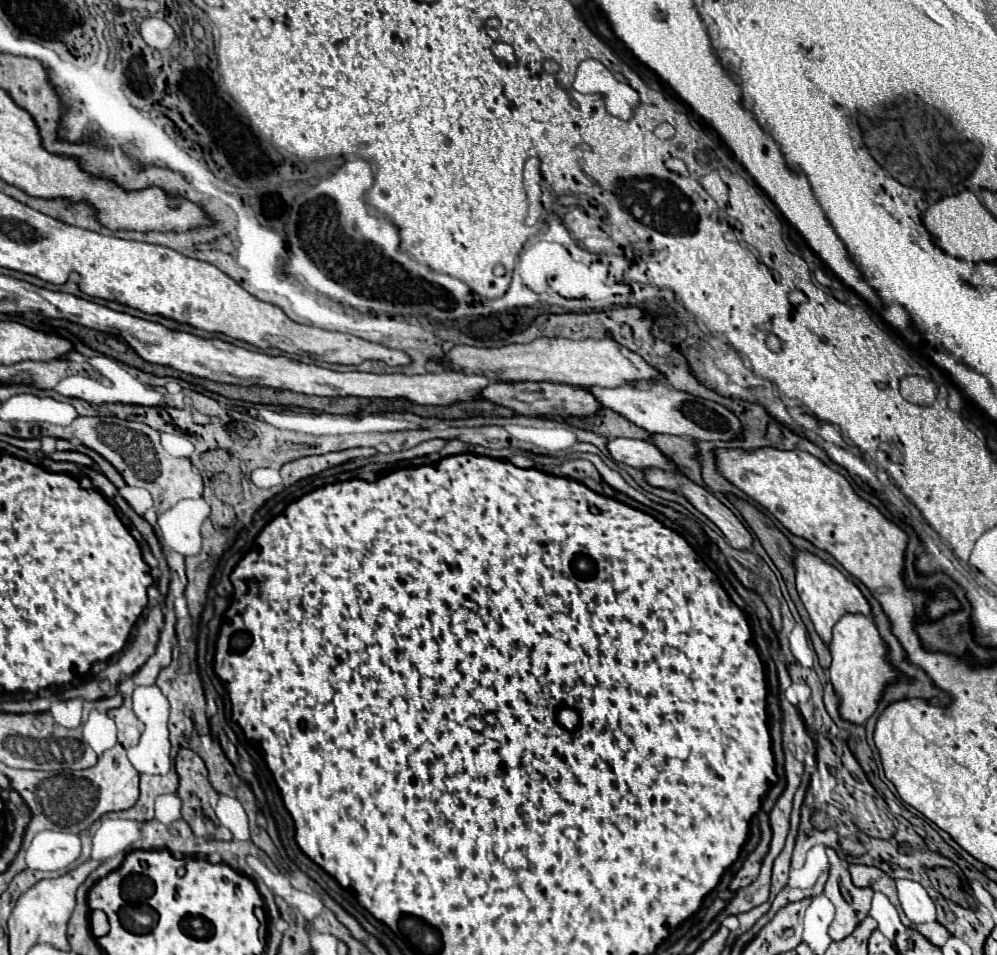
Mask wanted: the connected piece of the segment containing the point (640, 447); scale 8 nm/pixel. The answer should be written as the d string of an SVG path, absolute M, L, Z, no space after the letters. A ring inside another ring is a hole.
M616 437L616 439L606 439L606 449L616 463L624 463L624 465L630 465L636 469L660 467L660 469L674 471L672 461L668 457L664 457L650 441Z

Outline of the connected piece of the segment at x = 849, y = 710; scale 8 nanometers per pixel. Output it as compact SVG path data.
M846 613L836 621L828 649L832 655L828 671L830 681L834 679L836 693L840 695L840 715L846 721L862 725L876 711L882 689L896 677L896 671L886 661L886 645L878 635L872 617L862 613Z

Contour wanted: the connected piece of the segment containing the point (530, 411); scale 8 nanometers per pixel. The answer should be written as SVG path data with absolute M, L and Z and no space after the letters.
M490 383L484 391L482 391L486 401L504 405L512 411L516 411L518 415L528 415L528 417L588 417L594 415L600 405L598 401L582 387L572 387L572 385L562 385L562 383Z

